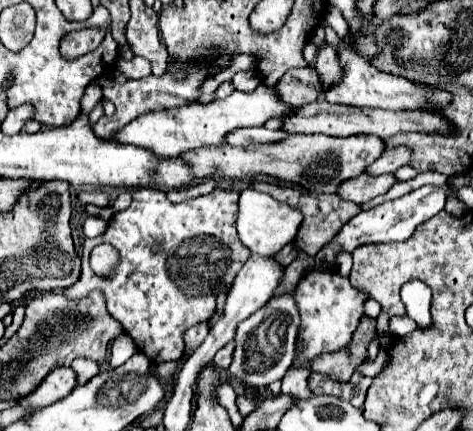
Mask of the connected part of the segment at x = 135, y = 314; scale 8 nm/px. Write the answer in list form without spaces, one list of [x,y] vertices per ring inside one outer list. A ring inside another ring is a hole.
[[[137,188],[133,190],[131,206],[111,216],[107,232],[97,238],[87,238],[83,242],[81,276],[73,286],[65,288],[63,294],[69,300],[79,300],[85,298],[95,288],[103,290],[109,314],[121,322],[123,330],[131,334],[139,350],[145,352],[153,360],[153,364],[179,360],[183,356],[183,332],[189,326],[207,322],[213,316],[219,292],[229,294],[233,278],[249,258],[249,250],[245,250],[245,246],[241,246],[241,240],[237,238],[237,228],[235,228],[237,210],[239,210],[239,192],[235,190],[215,188],[211,194],[203,194],[173,204],[167,198],[167,192],[159,188]],[[101,242],[109,242],[121,252],[121,262],[113,278],[101,278],[89,268],[89,254],[93,246]]]

